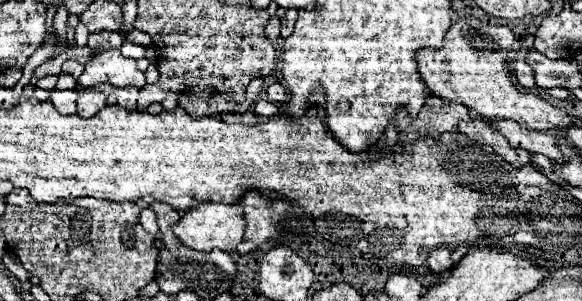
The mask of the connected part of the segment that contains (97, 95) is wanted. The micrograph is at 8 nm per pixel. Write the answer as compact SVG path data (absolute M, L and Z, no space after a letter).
M78 92L78 114L82 118L96 116L106 106L106 96L102 92Z

